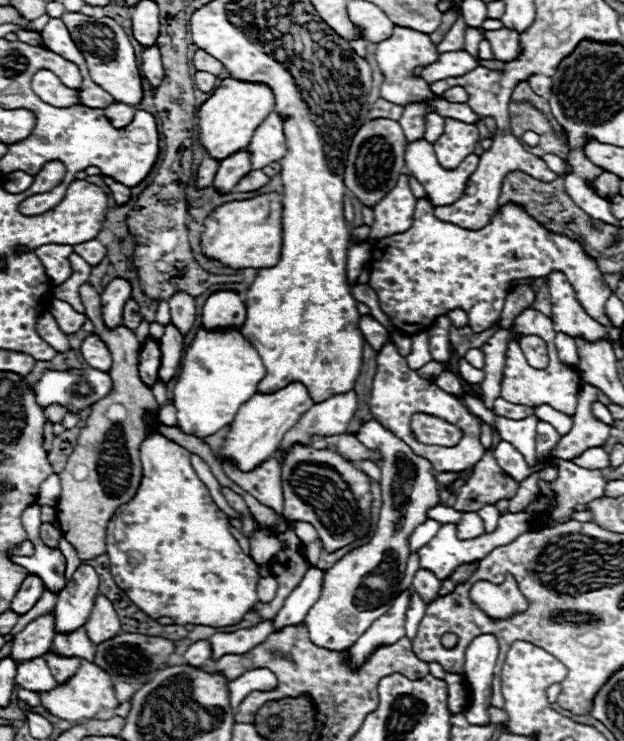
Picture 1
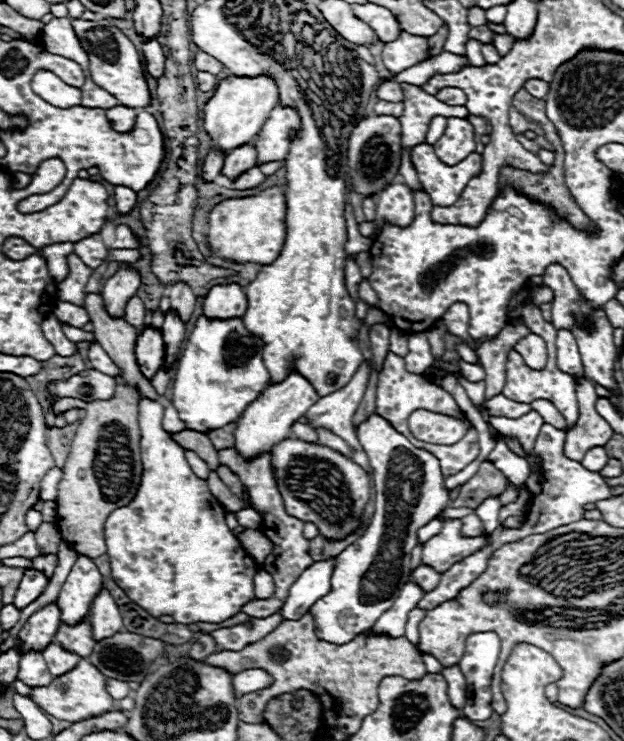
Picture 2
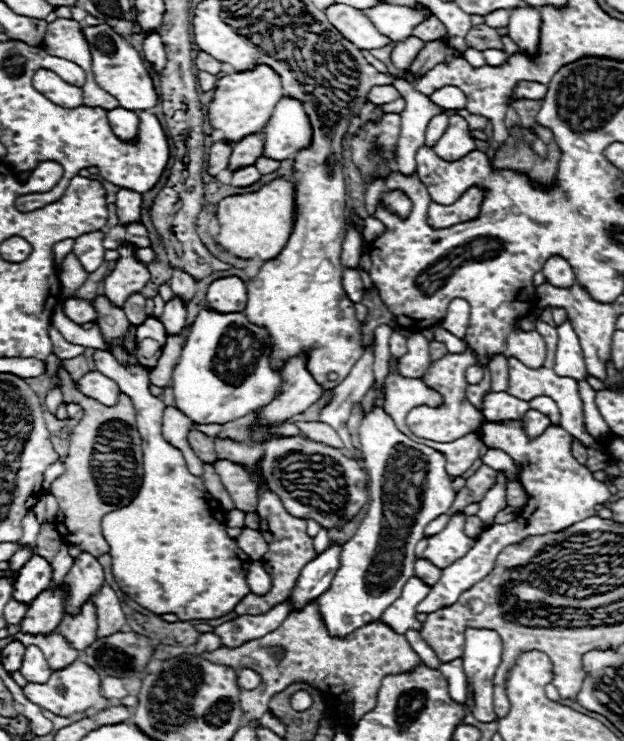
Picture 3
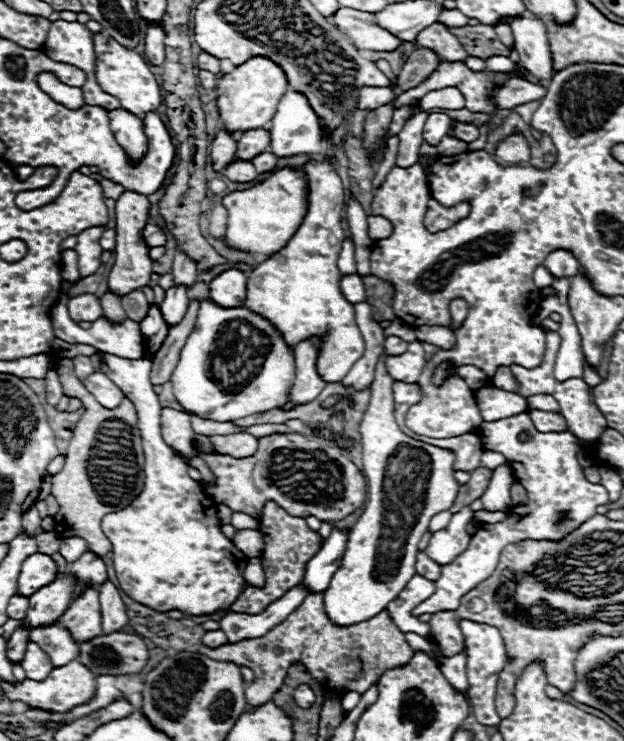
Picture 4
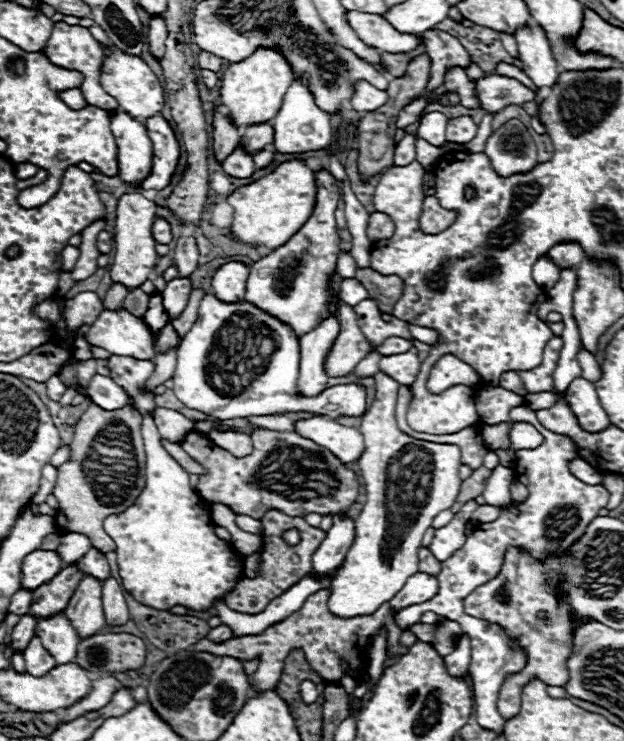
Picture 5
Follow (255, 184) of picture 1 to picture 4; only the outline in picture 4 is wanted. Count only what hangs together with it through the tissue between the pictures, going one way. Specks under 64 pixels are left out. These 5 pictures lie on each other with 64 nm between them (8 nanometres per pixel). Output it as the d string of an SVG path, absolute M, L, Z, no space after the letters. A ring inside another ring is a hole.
M234 158L228 166L226 166L226 178L230 178L232 182L250 182L258 176L254 164L250 160L238 160Z

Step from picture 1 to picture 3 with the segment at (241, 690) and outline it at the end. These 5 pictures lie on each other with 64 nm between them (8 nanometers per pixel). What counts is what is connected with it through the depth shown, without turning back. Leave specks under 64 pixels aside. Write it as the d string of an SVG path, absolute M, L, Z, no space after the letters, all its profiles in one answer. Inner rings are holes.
M238 670L238 684L242 690L252 690L260 684L260 676L254 670Z

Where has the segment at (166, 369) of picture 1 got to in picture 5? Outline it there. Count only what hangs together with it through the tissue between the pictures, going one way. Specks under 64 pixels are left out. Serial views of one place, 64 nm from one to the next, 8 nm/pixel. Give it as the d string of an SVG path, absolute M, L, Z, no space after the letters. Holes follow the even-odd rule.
M178 276L166 284L162 298L164 298L164 310L170 318L178 318L178 314L186 308L190 292L192 292L192 280L190 278Z

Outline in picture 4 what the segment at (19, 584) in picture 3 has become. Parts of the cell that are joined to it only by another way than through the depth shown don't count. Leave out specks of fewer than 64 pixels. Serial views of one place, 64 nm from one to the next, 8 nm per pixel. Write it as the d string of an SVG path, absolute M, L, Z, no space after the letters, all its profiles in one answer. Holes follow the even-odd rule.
M40 552L28 556L24 560L24 566L22 566L22 572L18 578L18 594L22 594L22 596L34 594L42 586L54 582L56 574L58 574L58 566L52 560L52 556L40 554Z

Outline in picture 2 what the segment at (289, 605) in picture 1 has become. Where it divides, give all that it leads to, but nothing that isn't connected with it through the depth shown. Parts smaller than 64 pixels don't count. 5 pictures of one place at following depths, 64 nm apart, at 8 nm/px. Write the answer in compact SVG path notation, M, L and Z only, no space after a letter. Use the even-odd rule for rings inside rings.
M336 558L314 562L312 566L308 566L308 570L304 570L304 574L300 574L282 606L286 620L298 620L318 598L328 594L334 562Z

